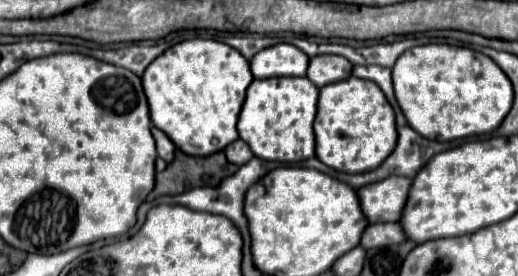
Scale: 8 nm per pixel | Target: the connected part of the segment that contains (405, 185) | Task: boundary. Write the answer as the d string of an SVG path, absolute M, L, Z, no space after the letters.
M387 177L383 181L361 187L359 197L363 205L363 213L369 223L381 221L399 221L405 209L405 201L409 197L411 179L407 177Z

